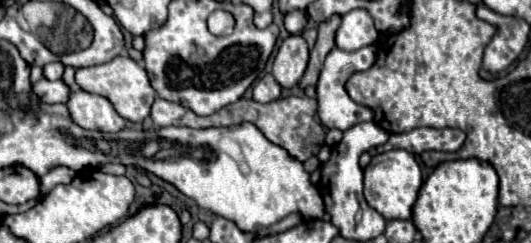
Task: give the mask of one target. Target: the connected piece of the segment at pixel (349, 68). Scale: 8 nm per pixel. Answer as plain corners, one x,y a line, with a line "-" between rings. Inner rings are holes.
364,46
360,50
354,50
354,52
346,52
346,50
340,50
340,48
332,48
330,54
326,56
324,60
324,66
322,66
322,72
320,72
320,80
316,84
316,100
318,100
318,118
320,122
326,126
326,128
338,128
338,130
346,130
346,128
352,128
354,124
360,124
360,122
370,122
372,120
372,110
366,108
366,106
360,106
356,104
354,100
350,100
344,84
348,82
348,78
354,74
354,72
360,72
360,70
368,70
374,60
376,60
376,46

